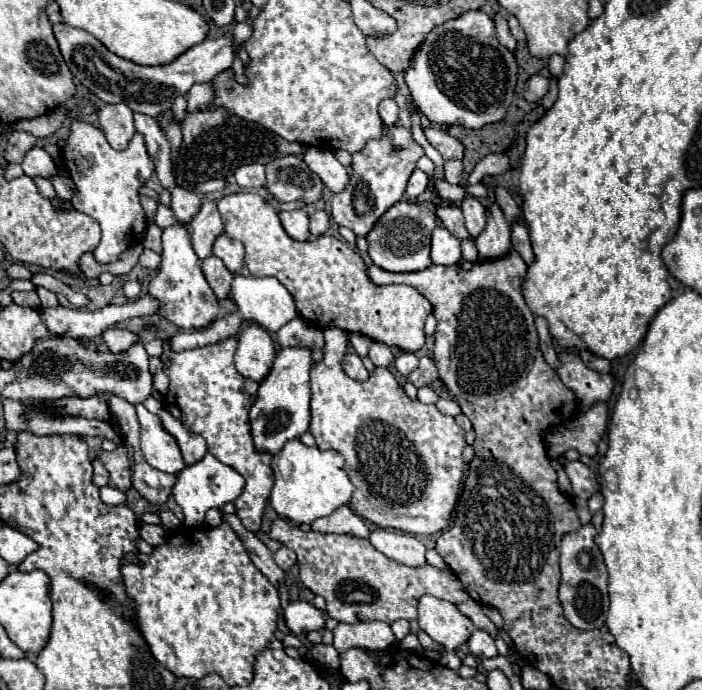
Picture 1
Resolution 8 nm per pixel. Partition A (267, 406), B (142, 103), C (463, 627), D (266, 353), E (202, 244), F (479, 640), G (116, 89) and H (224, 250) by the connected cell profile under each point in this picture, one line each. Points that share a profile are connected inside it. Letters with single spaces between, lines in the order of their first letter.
A
B G
C
D
E
F
H

